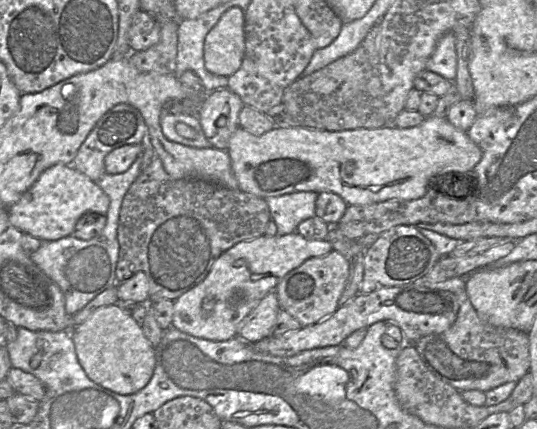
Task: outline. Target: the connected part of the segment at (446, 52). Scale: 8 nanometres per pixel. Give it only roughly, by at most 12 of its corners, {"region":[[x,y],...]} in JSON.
{"region":[[455,34],[437,42],[426,69],[454,81],[457,76]]}

